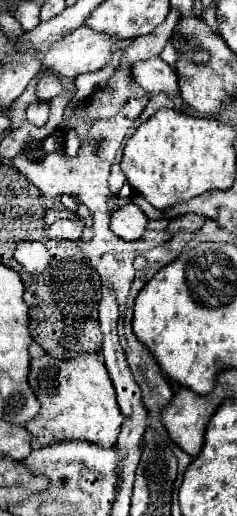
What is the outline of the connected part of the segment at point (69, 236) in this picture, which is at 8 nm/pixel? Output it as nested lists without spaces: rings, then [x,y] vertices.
[[[66,218],[59,219],[46,229],[48,235],[54,238],[65,239],[70,241],[78,241],[82,237],[84,224],[75,219]]]

